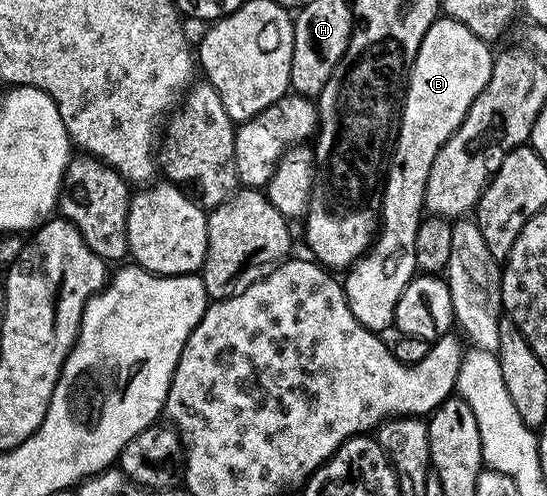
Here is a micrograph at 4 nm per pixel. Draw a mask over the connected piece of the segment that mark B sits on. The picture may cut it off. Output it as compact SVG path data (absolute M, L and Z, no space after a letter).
M439 16L431 24L431 28L427 28L427 32L423 36L423 40L419 44L419 52L415 56L413 65L409 67L409 77L406 81L405 88L403 91L403 101L399 106L399 123L397 126L397 133L393 144L395 152L391 154L386 172L385 179L382 185L381 192L381 213L379 215L379 229L369 247L352 266L348 267L347 273L349 274L346 278L343 278L343 293L346 300L349 301L349 307L351 312L355 316L355 320L359 320L359 324L363 324L374 332L385 332L388 326L394 325L393 317L395 316L395 310L399 304L399 296L403 296L403 288L407 288L407 284L414 278L418 273L417 261L415 260L415 236L419 232L421 223L423 221L423 215L426 213L425 208L425 194L428 173L431 170L431 166L434 164L435 156L438 154L440 147L445 146L447 139L451 137L461 126L463 119L467 116L467 112L471 108L471 104L478 98L483 92L483 88L487 84L487 80L491 80L491 68L493 67L493 59L495 57L494 51L492 50L490 43L482 40L479 36L475 36L475 32L471 32L471 28L464 26L459 20L448 16Z

